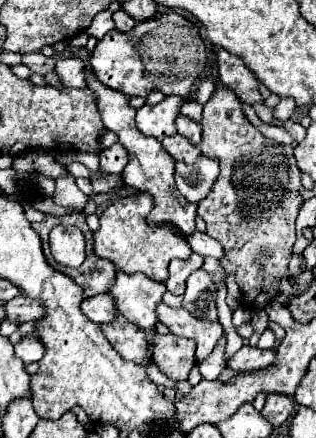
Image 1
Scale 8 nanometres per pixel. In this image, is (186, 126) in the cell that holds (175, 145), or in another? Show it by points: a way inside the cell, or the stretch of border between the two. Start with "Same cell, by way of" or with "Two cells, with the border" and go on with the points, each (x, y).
Two cells, with the border (177, 133), (182, 134), (182, 136), (185, 136), (186, 138), (189, 138), (189, 141), (193, 142), (193, 145), (199, 145)

